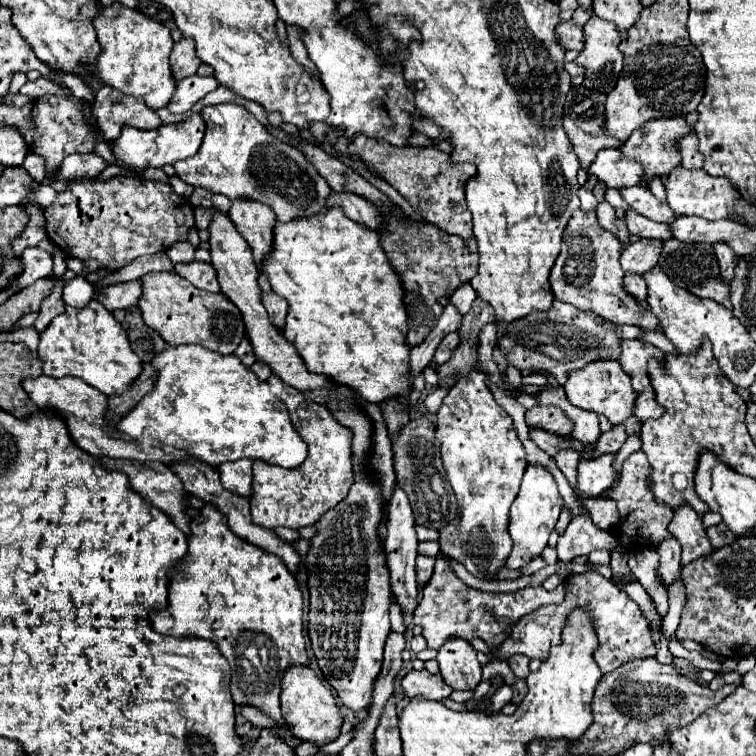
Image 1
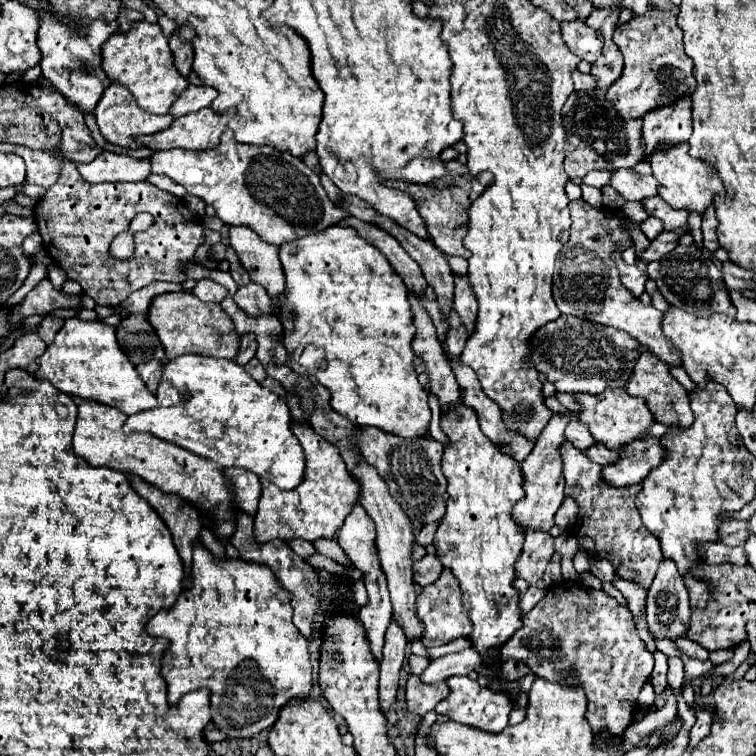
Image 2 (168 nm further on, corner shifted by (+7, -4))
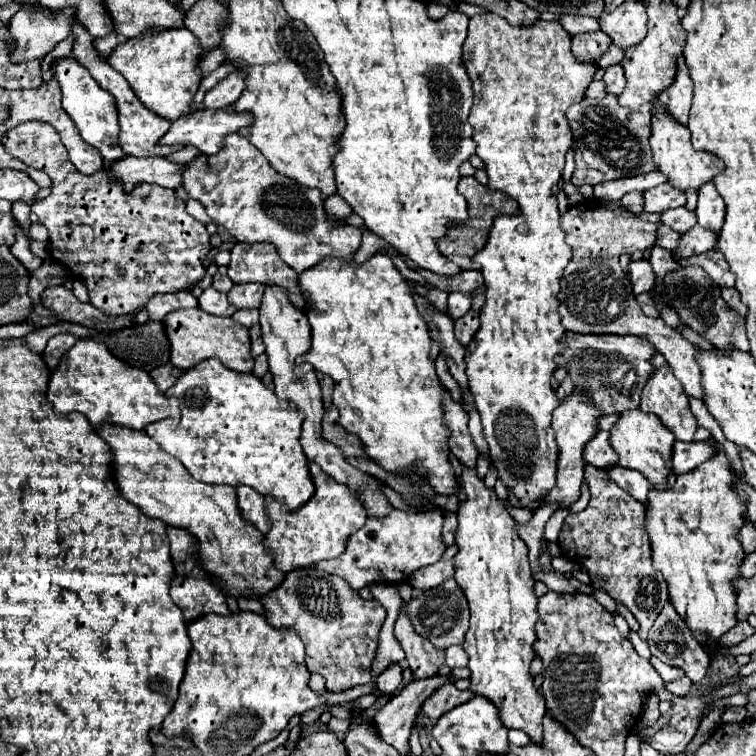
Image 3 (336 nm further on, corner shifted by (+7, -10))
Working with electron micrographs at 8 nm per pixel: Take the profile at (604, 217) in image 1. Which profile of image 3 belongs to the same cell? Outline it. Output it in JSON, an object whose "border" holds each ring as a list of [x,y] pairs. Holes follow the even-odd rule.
{"border":[[[647,260],[631,262],[629,264],[629,274],[631,274],[631,284],[633,284],[635,296],[653,290],[653,286],[655,286],[655,274],[653,274],[653,268],[649,266]]]}

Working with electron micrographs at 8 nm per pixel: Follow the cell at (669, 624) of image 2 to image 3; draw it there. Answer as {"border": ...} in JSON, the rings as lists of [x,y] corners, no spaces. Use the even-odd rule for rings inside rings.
{"border":[[[667,600],[667,604],[663,606],[661,614],[655,618],[651,630],[649,630],[649,638],[647,638],[647,644],[651,648],[651,654],[657,656],[659,660],[663,660],[665,664],[671,664],[671,666],[679,666],[685,670],[685,674],[691,678],[691,682],[701,682],[705,678],[705,672],[709,668],[709,654],[707,650],[695,640],[693,632],[689,630],[687,622],[677,614],[677,610],[673,608],[673,602]]]}

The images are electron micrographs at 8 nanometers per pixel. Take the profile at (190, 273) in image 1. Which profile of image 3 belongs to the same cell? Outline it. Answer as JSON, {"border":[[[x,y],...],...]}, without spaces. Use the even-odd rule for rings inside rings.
{"border":[[[215,288],[203,290],[203,294],[199,296],[199,308],[209,314],[215,314],[215,316],[231,316],[235,312],[235,308],[229,304],[227,296]]]}

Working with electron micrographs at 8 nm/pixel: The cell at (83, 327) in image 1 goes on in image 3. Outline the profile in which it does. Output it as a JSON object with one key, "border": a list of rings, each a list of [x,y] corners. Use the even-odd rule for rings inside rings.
{"border":[[[77,338],[75,346],[69,348],[55,370],[51,370],[47,400],[53,404],[57,414],[81,412],[91,422],[99,426],[103,422],[113,422],[143,430],[147,424],[163,420],[167,416],[179,416],[177,400],[167,400],[151,380],[151,376],[135,366],[117,360],[103,342],[91,338]]]}

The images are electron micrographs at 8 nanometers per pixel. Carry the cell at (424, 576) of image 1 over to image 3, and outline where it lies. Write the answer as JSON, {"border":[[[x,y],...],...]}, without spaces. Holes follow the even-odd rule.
{"border":[[[439,560],[431,566],[425,566],[421,570],[417,570],[417,574],[413,574],[409,578],[411,586],[413,588],[419,588],[419,590],[429,590],[429,588],[435,588],[439,586],[441,582],[445,582],[447,578],[451,578],[455,574],[453,570],[453,560]]]}

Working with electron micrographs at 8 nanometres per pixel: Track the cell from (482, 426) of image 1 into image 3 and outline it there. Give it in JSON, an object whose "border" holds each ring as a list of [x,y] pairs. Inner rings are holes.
{"border":[[[463,466],[463,472],[461,472],[461,476],[457,478],[457,484],[461,484],[461,490],[465,492],[465,500],[461,500],[461,502],[459,502],[459,508],[457,508],[459,526],[457,526],[457,530],[455,530],[455,544],[457,544],[459,550],[457,550],[457,554],[455,554],[453,560],[455,560],[455,580],[457,580],[457,584],[461,586],[461,590],[465,592],[467,602],[469,602],[469,610],[471,610],[471,626],[469,626],[469,630],[467,630],[467,634],[465,634],[465,644],[463,644],[465,652],[469,654],[469,664],[467,664],[469,670],[471,670],[471,676],[469,676],[471,686],[469,686],[469,690],[475,692],[475,694],[481,694],[481,696],[489,698],[489,700],[497,706],[499,716],[501,716],[501,722],[503,722],[507,728],[525,730],[533,742],[541,744],[541,738],[543,738],[541,720],[543,720],[543,714],[545,714],[547,708],[545,708],[545,698],[537,692],[537,688],[533,686],[533,678],[531,678],[531,674],[529,674],[529,664],[531,664],[531,660],[535,658],[535,654],[533,654],[533,650],[531,650],[531,644],[533,644],[533,640],[535,640],[535,630],[533,630],[533,626],[535,626],[535,622],[537,622],[537,612],[535,612],[535,608],[537,608],[537,598],[535,598],[535,594],[533,594],[533,584],[535,584],[535,580],[533,580],[531,566],[529,566],[529,548],[527,548],[527,544],[521,540],[521,536],[517,534],[517,520],[515,520],[515,518],[511,516],[511,512],[507,510],[507,500],[505,500],[505,498],[499,498],[493,488],[487,488],[487,486],[485,486],[485,480],[481,480],[481,478],[477,476],[477,468],[465,468],[465,466]]]}

